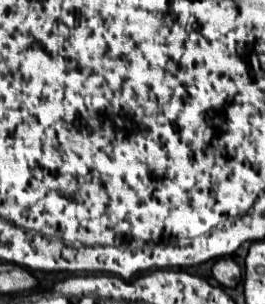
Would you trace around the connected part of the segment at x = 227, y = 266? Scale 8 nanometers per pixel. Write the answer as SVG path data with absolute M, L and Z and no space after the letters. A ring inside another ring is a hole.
M220 258L214 264L212 274L226 288L234 288L242 280L242 270L240 270L240 266L232 258Z

